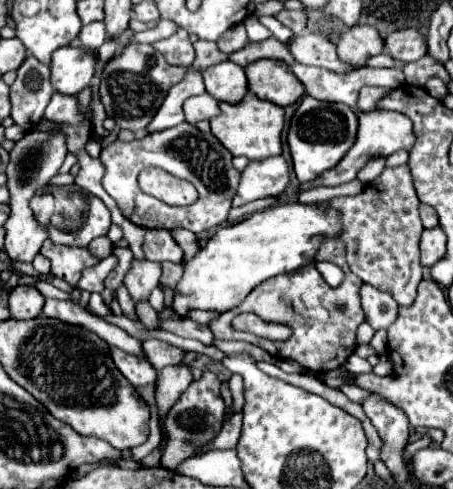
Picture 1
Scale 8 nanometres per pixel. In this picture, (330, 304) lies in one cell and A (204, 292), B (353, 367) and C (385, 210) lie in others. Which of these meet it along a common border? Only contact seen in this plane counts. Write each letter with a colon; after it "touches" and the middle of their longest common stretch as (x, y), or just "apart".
A: touches (279, 274)
B: touches (347, 359)
C: touches (347, 262)

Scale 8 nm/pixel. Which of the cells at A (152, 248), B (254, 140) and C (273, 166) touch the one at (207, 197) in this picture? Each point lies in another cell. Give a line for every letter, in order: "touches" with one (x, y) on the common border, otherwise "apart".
A: touches (158, 228)
B: touches (222, 144)
C: touches (236, 190)

